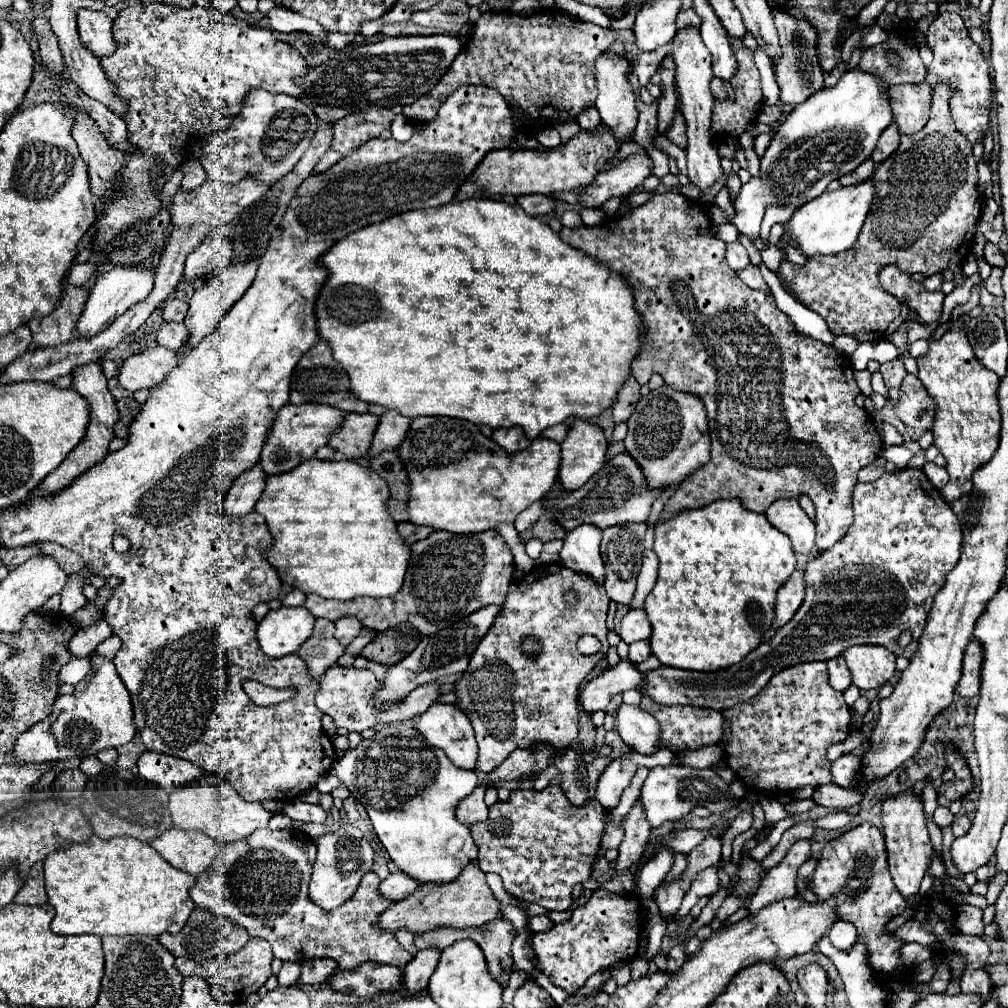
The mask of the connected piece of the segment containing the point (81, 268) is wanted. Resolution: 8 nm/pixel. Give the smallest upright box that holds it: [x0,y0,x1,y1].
[66,261,96,287]

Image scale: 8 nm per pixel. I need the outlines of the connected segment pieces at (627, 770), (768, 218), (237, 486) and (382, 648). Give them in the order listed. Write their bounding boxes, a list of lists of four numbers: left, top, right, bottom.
[[596,749,676,809],[760,205,796,241],[224,463,266,515],[362,623,420,667]]

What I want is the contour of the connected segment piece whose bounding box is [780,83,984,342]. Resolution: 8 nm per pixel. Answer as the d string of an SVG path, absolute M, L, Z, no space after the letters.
M936 85L930 119L924 129L914 135L904 135L900 147L876 167L872 175L872 181L878 189L874 199L876 203L872 205L854 247L836 255L808 257L806 265L794 265L788 261L782 261L780 265L780 275L790 281L792 295L800 303L822 315L834 335L850 335L859 342L872 341L876 337L882 337L886 333L886 327L900 315L902 305L898 303L898 299L892 299L892 295L884 293L880 281L876 279L876 271L888 263L896 263L902 271L908 273L920 271L926 277L942 269L952 269L956 273L954 285L960 285L964 281L962 259L970 253L976 223L982 215L984 203L978 191L978 171L976 159L972 155L972 145L962 137L960 131L956 131L956 125L948 111L950 97L952 89L948 85Z

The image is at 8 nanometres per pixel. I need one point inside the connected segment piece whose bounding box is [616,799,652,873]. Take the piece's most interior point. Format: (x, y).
(637, 829)

